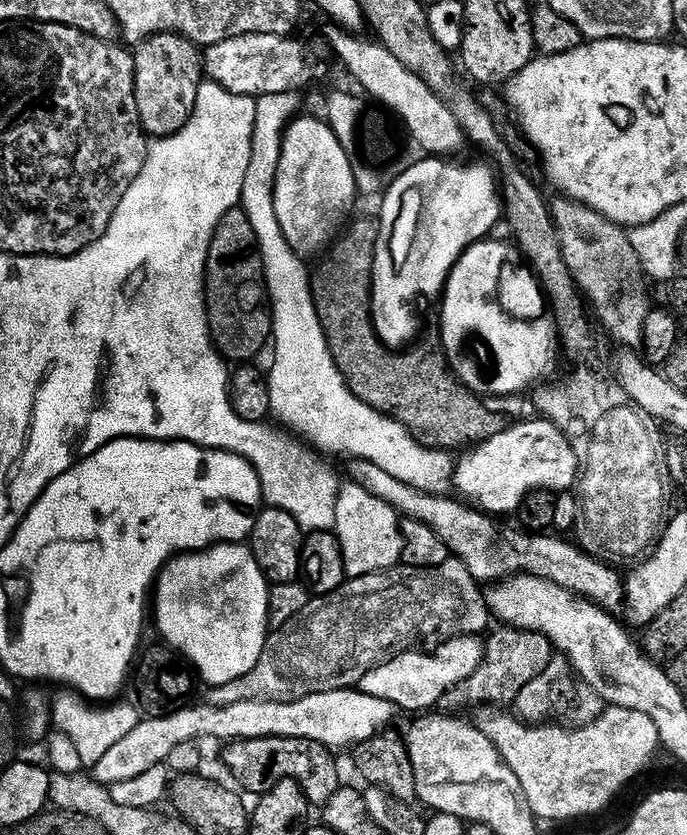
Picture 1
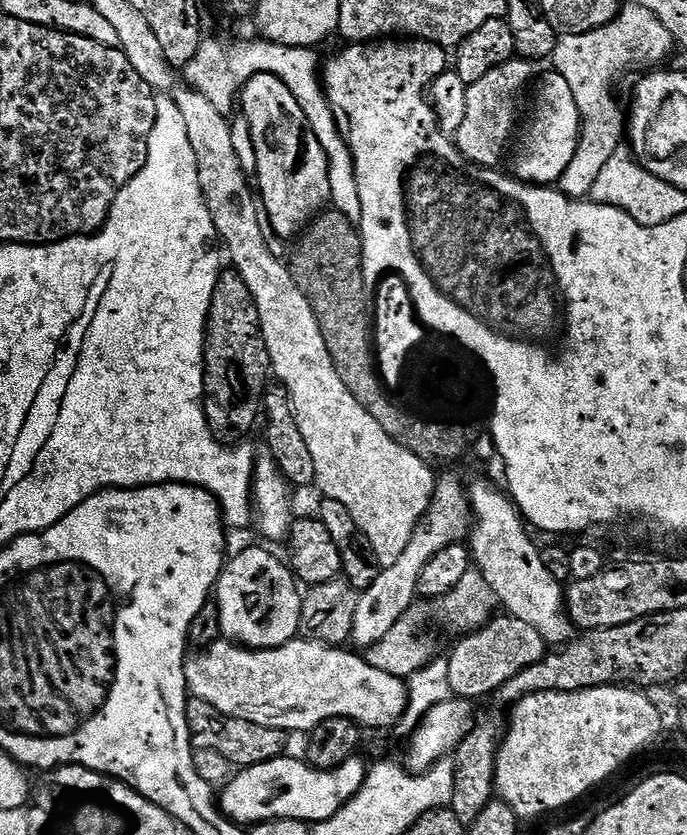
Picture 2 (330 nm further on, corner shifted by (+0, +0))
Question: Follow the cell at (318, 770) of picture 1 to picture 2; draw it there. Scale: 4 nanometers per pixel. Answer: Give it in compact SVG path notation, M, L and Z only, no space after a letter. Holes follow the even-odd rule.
M196 694L188 697L186 722L188 723L188 732L192 735L193 749L215 750L217 754L230 758L230 762L240 770L250 766L258 766L262 762L276 760L289 751L289 733L283 732L281 728L258 726L258 722L230 718L230 714L222 714L222 710L214 710L211 699L203 700Z

